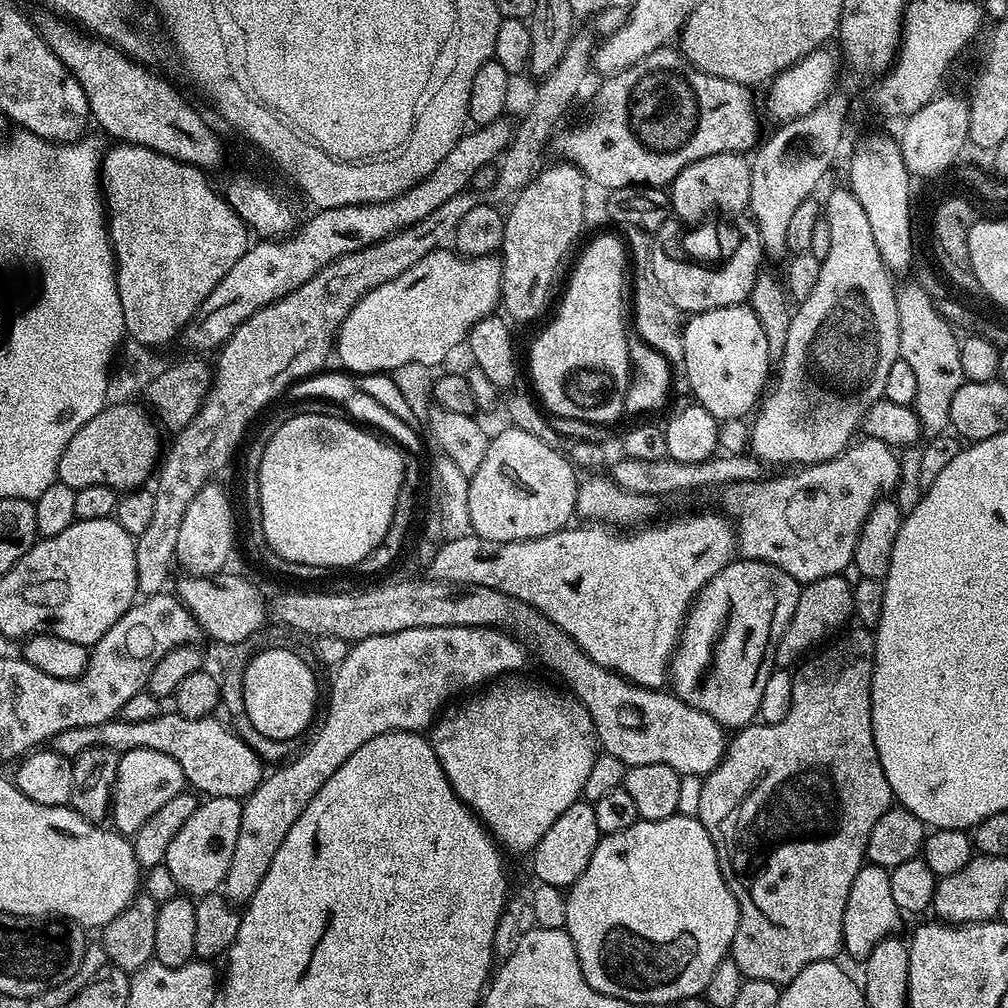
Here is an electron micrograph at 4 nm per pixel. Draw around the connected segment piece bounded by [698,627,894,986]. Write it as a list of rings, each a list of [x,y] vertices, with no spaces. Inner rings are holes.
[[[849,627],[839,637],[841,640],[837,644],[829,643],[827,647],[820,650],[825,652],[817,651],[815,655],[808,658],[813,660],[805,659],[795,669],[792,677],[794,694],[790,702],[790,714],[786,714],[786,718],[782,718],[782,722],[777,724],[753,722],[739,729],[733,735],[736,737],[733,740],[731,737],[727,741],[724,759],[715,770],[703,777],[704,785],[702,799],[698,805],[698,819],[714,842],[722,878],[740,907],[740,921],[730,949],[730,959],[742,970],[745,980],[774,982],[783,986],[789,984],[794,978],[798,978],[798,974],[802,974],[806,966],[823,960],[836,960],[841,955],[844,947],[842,918],[846,914],[846,898],[850,898],[850,885],[854,883],[854,874],[858,874],[858,870],[866,863],[870,830],[874,830],[878,818],[882,818],[882,814],[886,814],[886,810],[894,804],[892,787],[890,782],[886,782],[886,774],[882,770],[878,750],[874,746],[872,729],[872,667],[876,657],[876,637],[869,629],[867,632],[864,628],[851,628]]]

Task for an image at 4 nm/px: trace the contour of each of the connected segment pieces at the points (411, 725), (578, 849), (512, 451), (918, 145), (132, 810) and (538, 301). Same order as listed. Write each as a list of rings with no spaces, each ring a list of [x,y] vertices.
[[[478,626],[415,628],[355,641],[349,647],[346,662],[342,662],[342,666],[335,669],[332,693],[328,696],[328,713],[325,714],[324,725],[313,738],[312,745],[301,756],[293,755],[287,762],[281,763],[277,772],[269,771],[259,786],[243,797],[244,809],[240,819],[238,842],[234,846],[234,855],[230,857],[230,870],[226,870],[222,895],[231,900],[233,905],[244,906],[250,898],[254,898],[254,894],[258,894],[258,886],[262,886],[262,878],[266,878],[266,870],[270,870],[270,862],[274,862],[278,846],[286,842],[290,826],[298,822],[302,810],[310,806],[314,794],[318,794],[318,790],[326,786],[330,774],[334,774],[338,766],[342,766],[342,762],[346,762],[346,758],[350,758],[350,754],[358,750],[358,746],[366,746],[370,738],[393,732],[419,733],[427,729],[437,719],[438,713],[445,707],[443,704],[451,696],[464,691],[467,693],[485,682],[519,673],[523,669],[520,667],[524,664],[524,652],[526,653],[525,645],[517,637],[499,628]]]
[[[584,798],[578,799],[569,808],[562,810],[562,814],[558,814],[558,822],[554,822],[554,826],[542,834],[538,846],[532,849],[532,872],[539,883],[567,890],[580,877],[582,870],[586,870],[602,835],[594,819],[592,804],[586,801]]]
[[[508,426],[505,432],[493,435],[488,441],[486,458],[482,466],[468,481],[470,490],[470,522],[475,535],[483,540],[494,542],[514,542],[515,540],[533,540],[542,538],[569,527],[576,516],[576,489],[578,472],[571,459],[556,448],[551,448],[540,436],[535,436],[524,426]]]
[[[937,94],[922,110],[903,121],[904,129],[898,132],[902,158],[913,177],[940,178],[961,158],[960,151],[969,143],[970,104],[960,96]]]
[[[130,750],[120,756],[117,764],[117,778],[113,784],[110,812],[116,815],[115,831],[121,834],[131,833],[154,810],[166,806],[170,798],[174,798],[179,792],[185,791],[186,781],[182,774],[182,766],[170,758],[170,754],[158,754],[158,750]]]
[[[559,162],[553,168],[545,167],[527,188],[515,197],[512,209],[507,209],[504,217],[504,246],[502,263],[504,269],[500,275],[500,298],[502,308],[513,321],[536,320],[548,308],[548,295],[552,292],[552,283],[556,280],[556,271],[560,268],[560,259],[572,248],[572,243],[580,236],[580,227],[584,224],[584,173],[568,162]]]

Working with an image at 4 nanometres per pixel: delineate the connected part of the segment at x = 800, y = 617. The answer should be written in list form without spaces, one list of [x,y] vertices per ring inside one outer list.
[[[843,575],[827,576],[801,587],[798,606],[794,606],[794,614],[776,648],[776,668],[791,669],[801,657],[811,653],[817,646],[823,645],[831,632],[839,633],[849,623],[847,620],[852,616],[852,588],[844,579]]]

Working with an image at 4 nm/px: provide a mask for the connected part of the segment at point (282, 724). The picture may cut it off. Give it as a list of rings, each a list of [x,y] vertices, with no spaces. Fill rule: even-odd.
[[[264,646],[260,653],[253,655],[243,665],[245,710],[243,715],[252,723],[252,728],[265,741],[291,740],[295,741],[308,728],[312,715],[316,712],[316,676],[312,673],[313,665],[303,660],[296,652],[291,652],[286,646]]]

